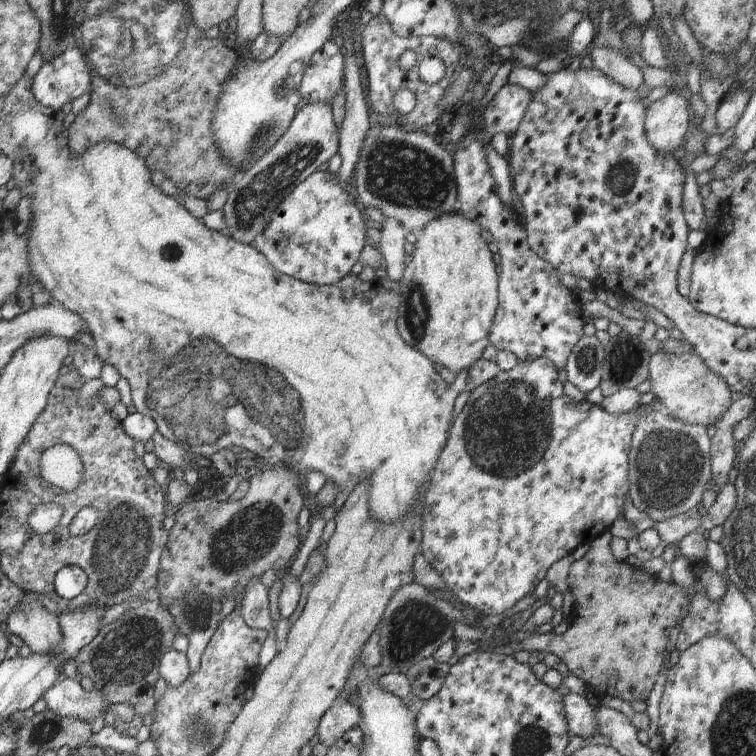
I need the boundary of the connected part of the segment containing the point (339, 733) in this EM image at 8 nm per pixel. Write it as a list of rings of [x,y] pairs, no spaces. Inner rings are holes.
[[[339,700],[332,705],[320,719],[316,734],[319,742],[329,748],[338,742],[346,732],[357,726],[359,710],[348,700]]]

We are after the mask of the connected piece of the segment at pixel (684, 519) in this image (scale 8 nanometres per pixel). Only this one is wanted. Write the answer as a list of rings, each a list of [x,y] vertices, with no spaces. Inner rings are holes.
[[[701,508],[690,509],[682,514],[673,516],[654,523],[654,529],[664,544],[678,545],[684,535],[699,530],[703,510]]]

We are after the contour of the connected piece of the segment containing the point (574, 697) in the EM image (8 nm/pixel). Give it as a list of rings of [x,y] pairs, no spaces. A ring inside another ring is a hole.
[[[570,692],[564,698],[564,712],[569,733],[586,740],[599,735],[595,708],[588,702],[586,696]]]

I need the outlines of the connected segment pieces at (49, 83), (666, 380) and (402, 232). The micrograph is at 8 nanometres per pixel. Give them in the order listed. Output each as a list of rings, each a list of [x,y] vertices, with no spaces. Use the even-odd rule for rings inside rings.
[[[78,47],[67,48],[57,57],[42,63],[38,74],[31,82],[31,89],[40,104],[57,111],[64,104],[68,104],[68,102],[76,100],[78,96],[89,92],[92,84],[91,74],[91,67],[87,65],[87,59],[84,58],[81,50]]]
[[[658,350],[649,360],[649,379],[652,392],[662,402],[663,409],[687,425],[706,428],[715,425],[733,403],[730,387],[696,356],[679,356]]]
[[[384,217],[381,220],[381,240],[377,245],[379,251],[385,256],[388,280],[397,283],[402,278],[405,266],[404,244],[406,244],[407,230],[395,218]]]

